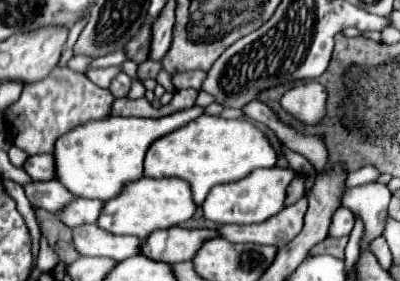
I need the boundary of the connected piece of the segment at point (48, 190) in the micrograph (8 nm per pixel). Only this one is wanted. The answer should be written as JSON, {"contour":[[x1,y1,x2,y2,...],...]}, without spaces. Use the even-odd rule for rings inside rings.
{"contour":[[46,180,46,182,28,182,22,186,30,204,36,208,44,208,48,212,56,212,66,202,72,202,74,196,66,194,66,188,56,182,56,180]]}

